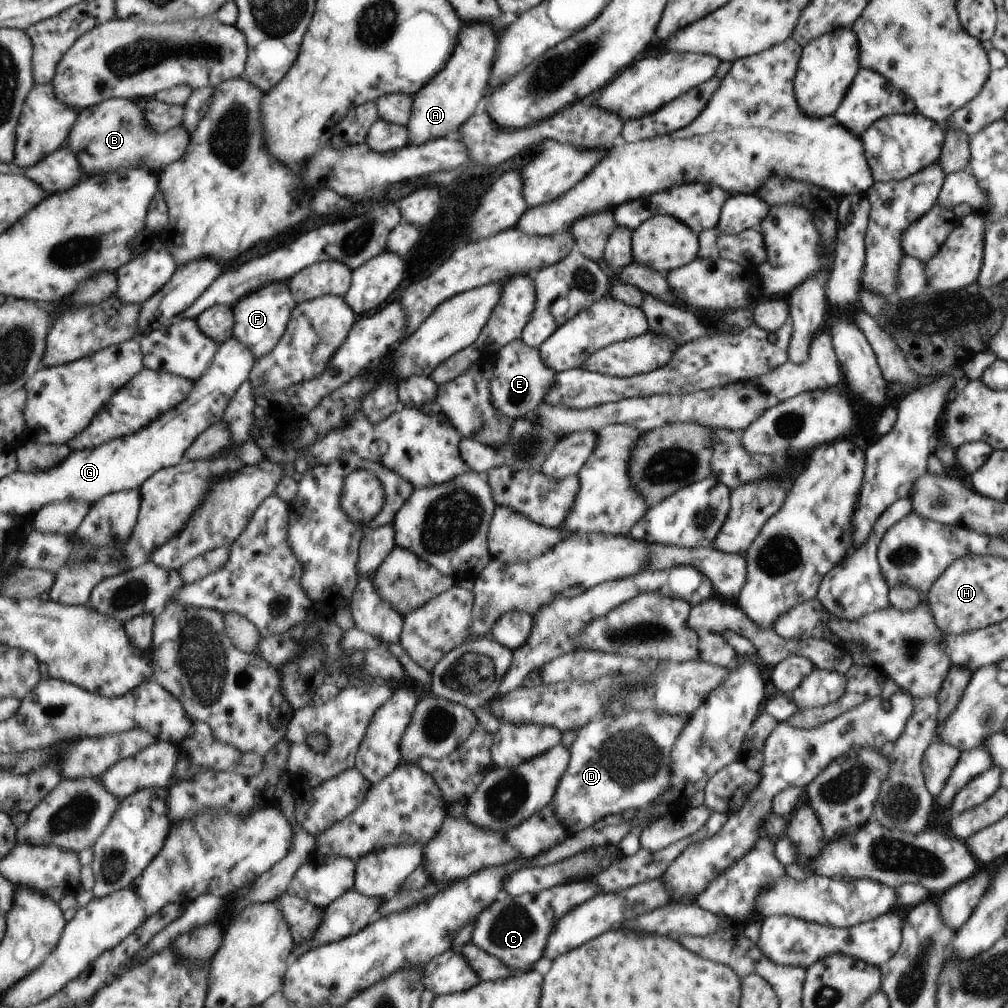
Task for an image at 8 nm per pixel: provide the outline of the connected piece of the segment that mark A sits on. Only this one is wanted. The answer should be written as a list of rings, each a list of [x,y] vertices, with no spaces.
[[[462,22],[457,47],[450,60],[447,60],[446,67],[413,96],[413,107],[406,125],[409,130],[408,144],[419,146],[427,143],[427,140],[457,132],[459,126],[477,111],[477,102],[485,94],[486,85],[489,83],[495,42],[498,41],[499,34],[500,32],[495,32],[495,28],[491,28],[491,24],[487,22]]]

